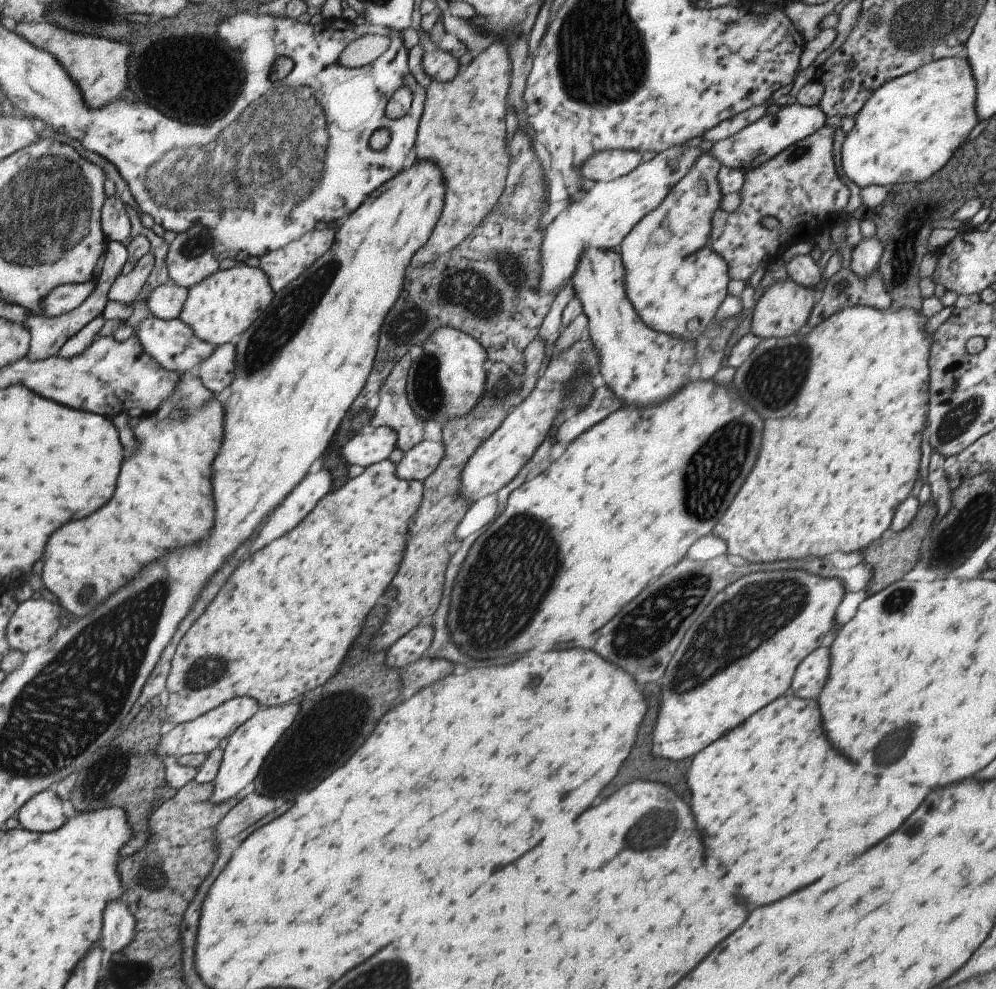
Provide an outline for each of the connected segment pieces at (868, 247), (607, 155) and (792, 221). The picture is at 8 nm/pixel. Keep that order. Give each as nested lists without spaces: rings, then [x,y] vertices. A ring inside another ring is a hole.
[[[872,236],[870,238],[862,238],[862,241],[852,246],[850,268],[860,276],[860,278],[868,278],[872,276],[876,270],[879,270],[880,258],[882,258],[883,244],[878,238]]]
[[[605,150],[596,152],[584,162],[581,176],[588,180],[610,182],[632,172],[642,163],[642,153],[636,150]]]
[[[824,126],[811,136],[791,144],[778,154],[754,170],[749,170],[744,179],[744,186],[740,188],[740,206],[734,212],[718,209],[712,216],[712,230],[710,230],[709,246],[716,254],[720,254],[727,262],[730,280],[744,280],[748,282],[750,276],[762,262],[773,261],[780,253],[794,242],[813,241],[813,237],[822,232],[824,226],[832,226],[845,215],[845,206],[848,204],[850,191],[848,186],[836,173],[833,148],[835,129]],[[765,217],[774,217],[780,226],[767,228],[762,224]]]

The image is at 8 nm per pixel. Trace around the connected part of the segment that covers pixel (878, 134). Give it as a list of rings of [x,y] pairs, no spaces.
[[[964,57],[942,58],[930,62],[929,64],[918,68],[916,71],[886,82],[867,98],[867,102],[854,117],[854,127],[846,134],[846,140],[844,140],[844,144],[842,144],[842,160],[840,160],[846,178],[848,178],[850,182],[854,182],[855,186],[859,186],[860,188],[870,186],[870,184],[878,184],[878,186],[887,187],[889,189],[892,189],[892,184],[922,182],[922,180],[930,178],[934,172],[938,172],[938,170],[952,158],[954,150],[968,138],[969,134],[977,125],[978,120],[975,114],[976,94],[976,82],[971,74],[969,63]]]

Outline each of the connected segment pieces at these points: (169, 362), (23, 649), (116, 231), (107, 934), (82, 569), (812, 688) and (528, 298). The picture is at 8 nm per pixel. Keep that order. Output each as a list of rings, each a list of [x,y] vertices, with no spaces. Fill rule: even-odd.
[[[153,316],[147,317],[134,331],[142,351],[159,366],[174,373],[195,372],[199,365],[213,352],[210,343],[199,340],[184,322],[179,319],[164,321]]]
[[[40,598],[19,604],[7,627],[9,647],[24,654],[36,649],[42,642],[48,642],[60,626],[60,610],[60,604]]]
[[[107,196],[101,209],[101,228],[107,242],[126,244],[131,234],[129,207],[117,196]]]
[[[123,899],[109,901],[101,916],[102,929],[98,944],[103,950],[120,953],[133,942],[135,919]]]
[[[214,397],[194,413],[188,412],[183,417],[167,417],[165,420],[157,420],[155,414],[140,417],[140,422],[134,428],[138,448],[130,458],[124,458],[116,492],[110,502],[84,520],[64,524],[46,542],[42,582],[58,596],[66,610],[74,612],[76,616],[86,616],[94,610],[94,606],[128,582],[128,578],[132,578],[144,564],[160,558],[172,548],[180,548],[208,536],[214,522],[210,468],[222,442],[222,426],[224,408],[219,397]]]
[[[818,647],[796,668],[790,691],[798,698],[816,700],[830,674],[830,648]]]
[[[530,126],[522,129],[518,127],[518,131],[509,142],[508,154],[511,161],[508,166],[506,188],[494,210],[452,252],[441,256],[432,264],[406,270],[404,290],[400,292],[400,298],[396,300],[388,318],[384,320],[378,338],[376,362],[362,392],[350,407],[351,414],[356,415],[356,412],[366,407],[370,398],[379,394],[396,363],[406,356],[413,346],[422,346],[438,328],[450,327],[465,332],[483,346],[492,362],[505,362],[515,375],[525,373],[524,349],[539,336],[540,325],[550,312],[555,296],[552,292],[544,290],[538,292],[542,274],[540,246],[546,234],[546,229],[539,229],[539,223],[548,209],[548,191],[544,169],[532,144],[533,138]]]

